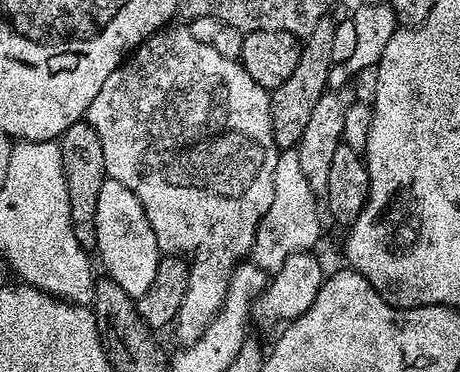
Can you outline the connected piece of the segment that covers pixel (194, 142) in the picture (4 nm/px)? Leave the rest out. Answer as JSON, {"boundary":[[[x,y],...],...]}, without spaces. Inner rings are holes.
{"boundary":[[[171,23],[158,30],[157,33],[153,33],[149,39],[142,42],[133,53],[127,56],[126,60],[118,66],[116,71],[112,71],[112,75],[108,75],[107,81],[104,82],[104,87],[100,87],[99,93],[96,95],[96,99],[92,99],[92,103],[88,107],[85,120],[89,121],[90,125],[96,131],[96,135],[100,135],[100,147],[104,147],[104,167],[106,168],[106,176],[109,180],[116,183],[124,183],[124,187],[128,187],[128,191],[132,191],[136,195],[136,199],[140,199],[140,203],[144,207],[144,215],[148,219],[148,223],[152,223],[152,231],[156,231],[156,243],[159,250],[163,254],[172,257],[184,257],[186,258],[190,267],[190,278],[188,279],[188,291],[184,295],[184,303],[180,303],[180,311],[178,312],[176,320],[173,322],[172,330],[176,336],[182,340],[182,343],[193,343],[199,341],[204,335],[204,331],[214,321],[214,316],[222,309],[222,304],[226,302],[226,292],[230,289],[230,280],[234,274],[235,269],[239,268],[243,264],[242,257],[244,259],[251,256],[251,249],[253,247],[254,240],[256,239],[257,225],[261,221],[261,217],[268,211],[268,207],[272,204],[273,199],[273,172],[276,171],[276,163],[279,155],[279,147],[276,143],[276,139],[272,135],[272,115],[270,114],[270,93],[264,87],[260,87],[260,83],[256,83],[256,79],[252,79],[252,75],[248,75],[248,71],[244,71],[244,67],[238,62],[232,59],[224,59],[224,55],[220,55],[220,51],[212,51],[212,47],[207,47],[205,43],[199,43],[197,39],[192,36],[192,31],[185,24],[177,25],[177,23]]]}

